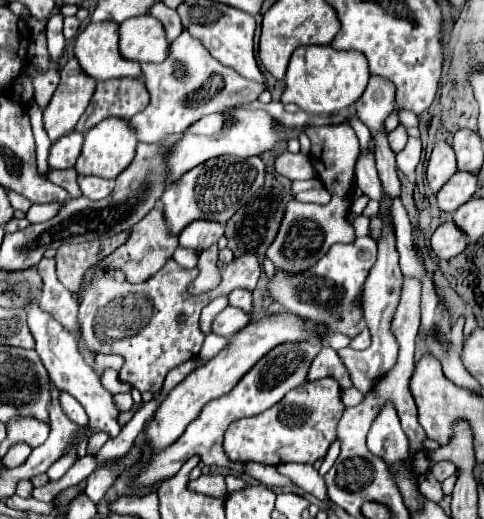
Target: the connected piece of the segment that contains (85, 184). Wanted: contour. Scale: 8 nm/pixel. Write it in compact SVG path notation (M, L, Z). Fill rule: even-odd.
M78 175L78 185L82 189L82 195L88 199L104 199L114 189L114 181L102 179L102 177L80 177Z

